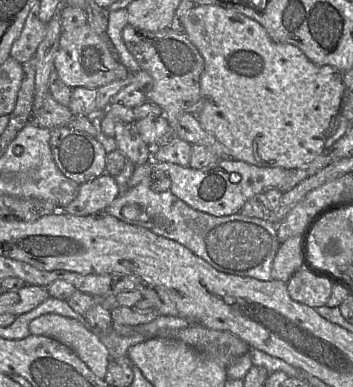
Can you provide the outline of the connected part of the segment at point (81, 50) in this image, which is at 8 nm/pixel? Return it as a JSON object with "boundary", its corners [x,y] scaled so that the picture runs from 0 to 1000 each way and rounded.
{"boundary":[[[249,62],[201,80],[176,80],[167,127],[153,150],[153,176],[170,204],[204,230],[215,225],[278,230],[374,194],[320,142],[303,101],[269,85]]]}

